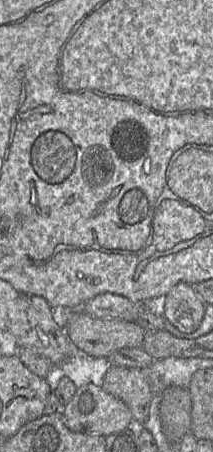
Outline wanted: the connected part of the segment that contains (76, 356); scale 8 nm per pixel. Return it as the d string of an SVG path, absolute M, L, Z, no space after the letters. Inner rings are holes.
M79 349L59 365L51 364L49 361L49 372L45 379L52 392L63 376L68 377L77 389L87 384L102 387L110 366L108 358L93 357Z

